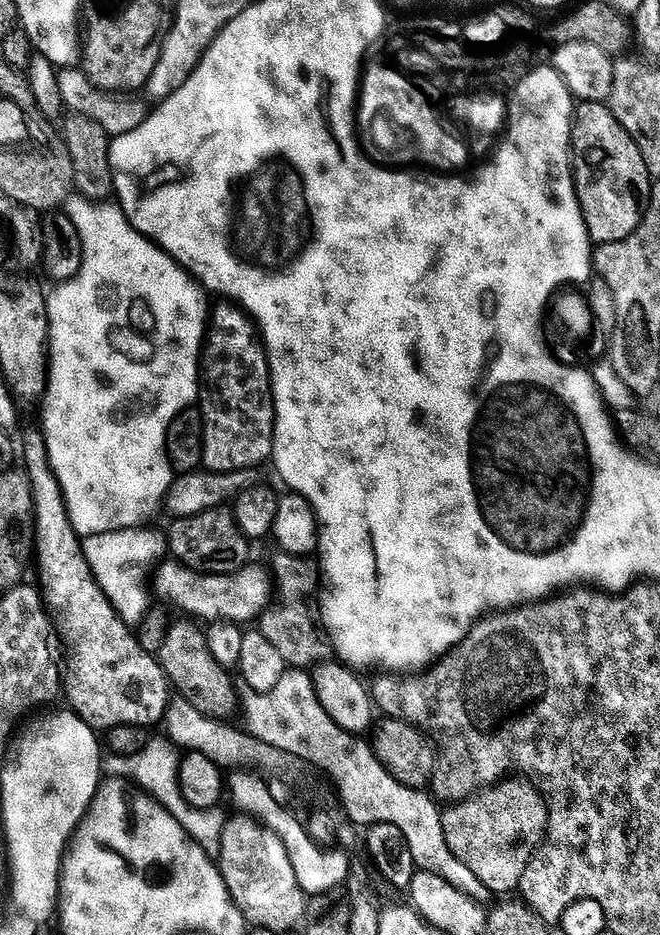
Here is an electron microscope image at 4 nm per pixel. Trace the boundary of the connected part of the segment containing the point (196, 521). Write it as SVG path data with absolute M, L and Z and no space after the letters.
M227 507L206 509L196 516L177 519L176 525L166 532L166 548L177 561L196 572L206 572L210 576L224 576L249 563L250 542L240 533L236 520Z

